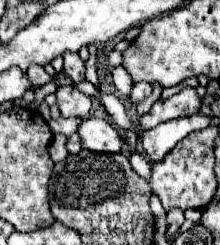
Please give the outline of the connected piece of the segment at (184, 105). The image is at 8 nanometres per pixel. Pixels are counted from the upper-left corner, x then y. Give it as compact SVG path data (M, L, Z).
M183 89L181 93L169 97L165 103L153 103L151 111L141 115L139 127L153 129L155 125L169 121L169 119L195 115L195 113L199 113L199 107L201 107L201 99L195 93L195 89Z

